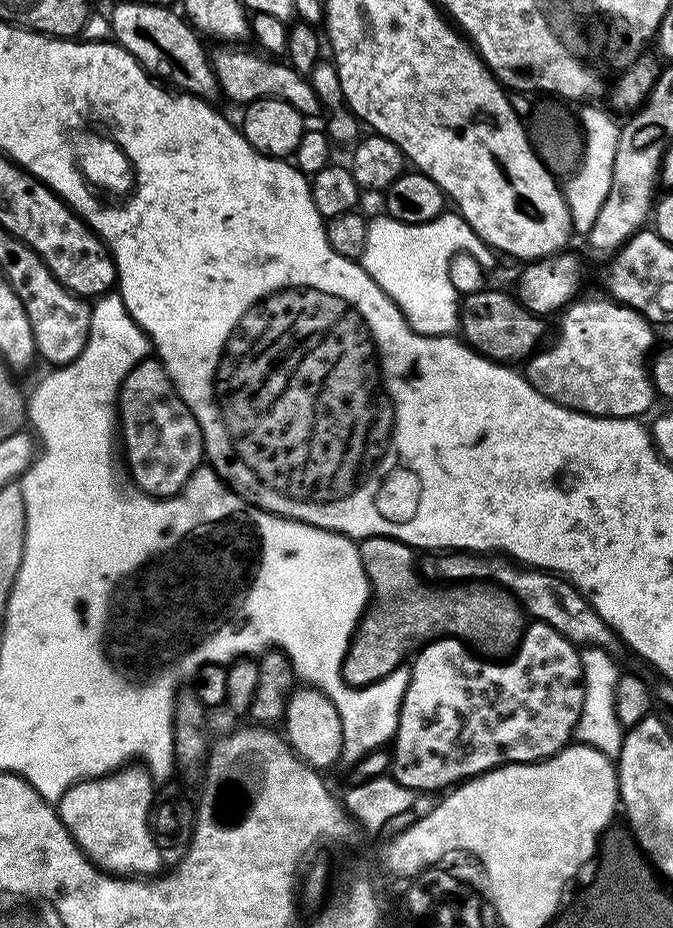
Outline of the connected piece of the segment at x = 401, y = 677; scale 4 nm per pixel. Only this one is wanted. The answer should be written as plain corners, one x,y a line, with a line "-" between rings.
402,668
396,669
381,680
360,686
364,688
341,686
338,682
331,684
330,700
335,708
333,711
343,737
343,752
340,756
342,764
354,765
372,750
377,751
380,748
380,740
388,744
393,735
397,735
400,713
397,712
396,706
402,706
398,703
398,698
404,698
408,685
409,673

